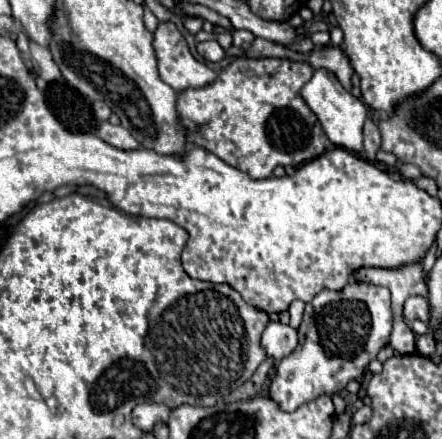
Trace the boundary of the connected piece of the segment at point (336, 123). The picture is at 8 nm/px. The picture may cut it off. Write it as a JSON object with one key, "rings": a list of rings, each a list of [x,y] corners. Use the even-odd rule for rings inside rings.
{"rings":[[[325,68],[315,70],[313,78],[301,88],[301,96],[307,102],[307,106],[315,112],[331,144],[351,152],[363,152],[363,122],[367,118],[367,108],[339,84],[333,72],[327,72]]]}

